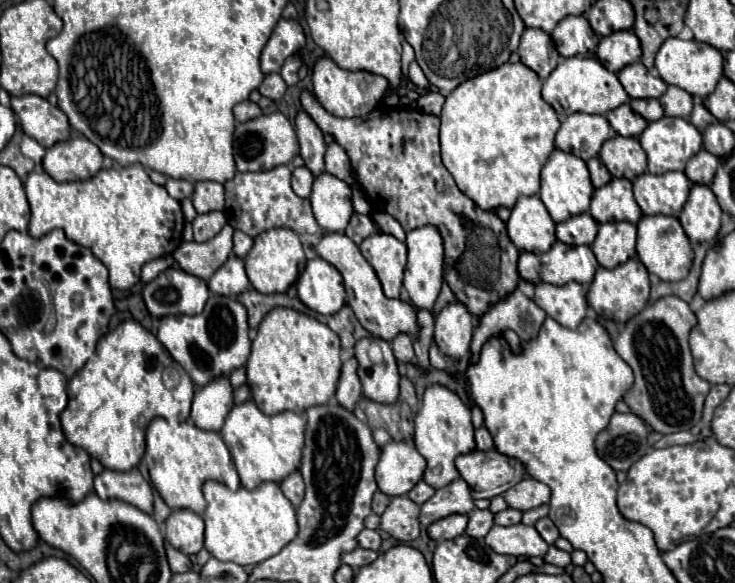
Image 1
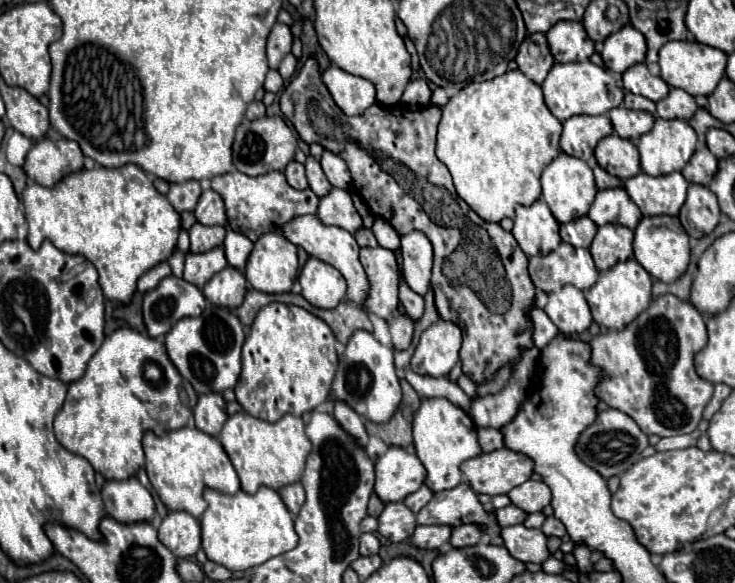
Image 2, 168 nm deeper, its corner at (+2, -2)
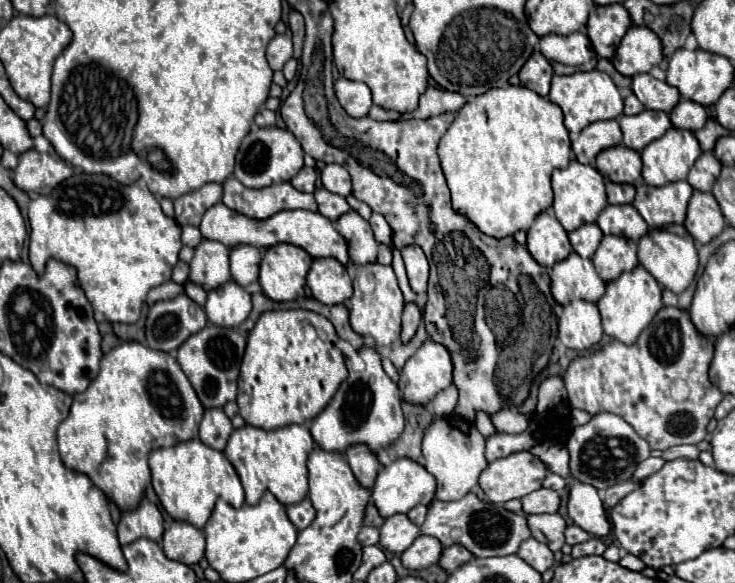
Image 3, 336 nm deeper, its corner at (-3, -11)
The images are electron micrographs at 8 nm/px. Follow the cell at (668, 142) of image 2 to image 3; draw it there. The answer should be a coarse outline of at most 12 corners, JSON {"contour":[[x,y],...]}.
{"contour":[[669,128],[643,148],[651,186],[685,180],[701,148],[693,132]]}

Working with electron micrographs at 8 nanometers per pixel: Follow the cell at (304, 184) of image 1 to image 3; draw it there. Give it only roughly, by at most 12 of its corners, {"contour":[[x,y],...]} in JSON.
{"contour":[[303,166],[291,180],[299,192],[313,192],[315,170]]}

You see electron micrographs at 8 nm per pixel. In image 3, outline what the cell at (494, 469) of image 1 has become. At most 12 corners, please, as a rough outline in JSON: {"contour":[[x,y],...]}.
{"contour":[[531,452],[491,462],[479,476],[487,500],[503,504],[547,476]]}

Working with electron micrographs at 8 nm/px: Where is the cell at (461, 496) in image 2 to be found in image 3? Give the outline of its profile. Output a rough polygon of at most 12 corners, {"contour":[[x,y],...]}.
{"contour":[[473,492],[433,500],[421,534],[479,558],[517,554],[525,516]]}

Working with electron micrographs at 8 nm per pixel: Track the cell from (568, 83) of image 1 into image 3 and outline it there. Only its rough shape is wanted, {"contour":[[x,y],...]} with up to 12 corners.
{"contour":[[605,72],[553,76],[549,100],[573,134],[623,114]]}

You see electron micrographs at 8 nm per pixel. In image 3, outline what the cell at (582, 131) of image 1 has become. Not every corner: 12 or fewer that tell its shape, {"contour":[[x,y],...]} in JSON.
{"contour":[[617,120],[593,122],[573,140],[577,162],[593,166],[621,144]]}

